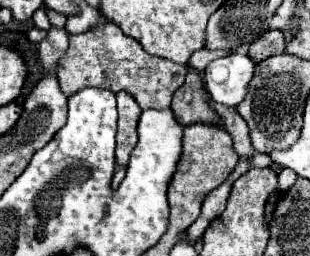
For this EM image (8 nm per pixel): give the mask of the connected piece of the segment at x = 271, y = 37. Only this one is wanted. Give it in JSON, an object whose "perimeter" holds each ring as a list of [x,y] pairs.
{"perimeter":[[[268,31],[268,33],[264,33],[248,49],[248,57],[254,63],[260,63],[266,57],[278,55],[278,53],[284,53],[284,35],[280,31]]]}

